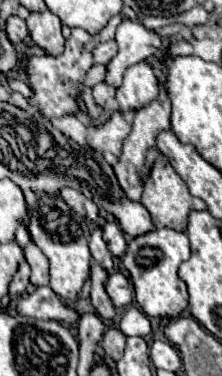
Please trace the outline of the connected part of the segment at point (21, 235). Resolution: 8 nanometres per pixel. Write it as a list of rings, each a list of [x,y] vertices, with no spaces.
[[[28,210],[26,215],[24,216],[22,224],[20,224],[20,226],[18,226],[18,230],[16,230],[16,242],[18,242],[18,244],[20,244],[22,248],[24,248],[24,246],[28,244],[28,240],[30,240],[30,234],[28,234],[27,224],[31,216],[32,210]]]

